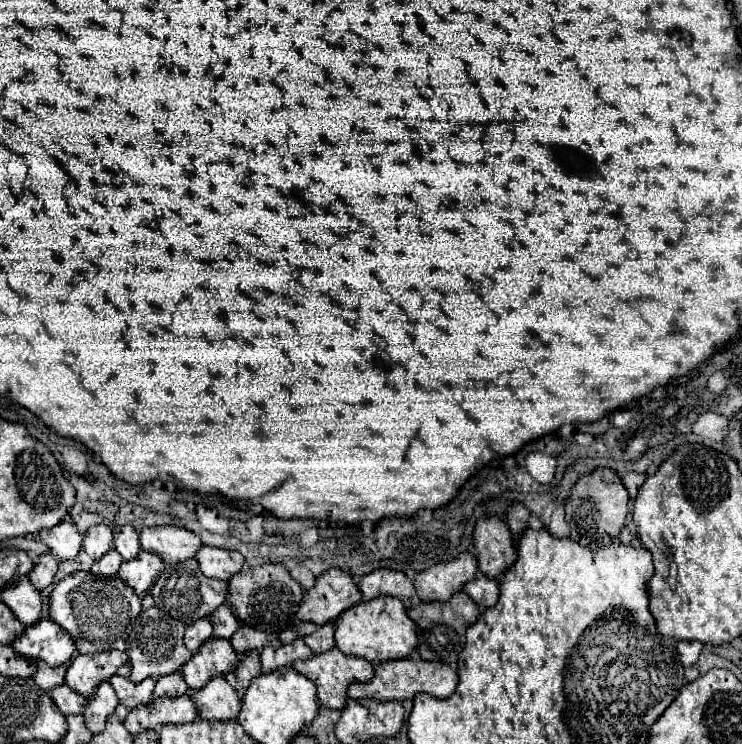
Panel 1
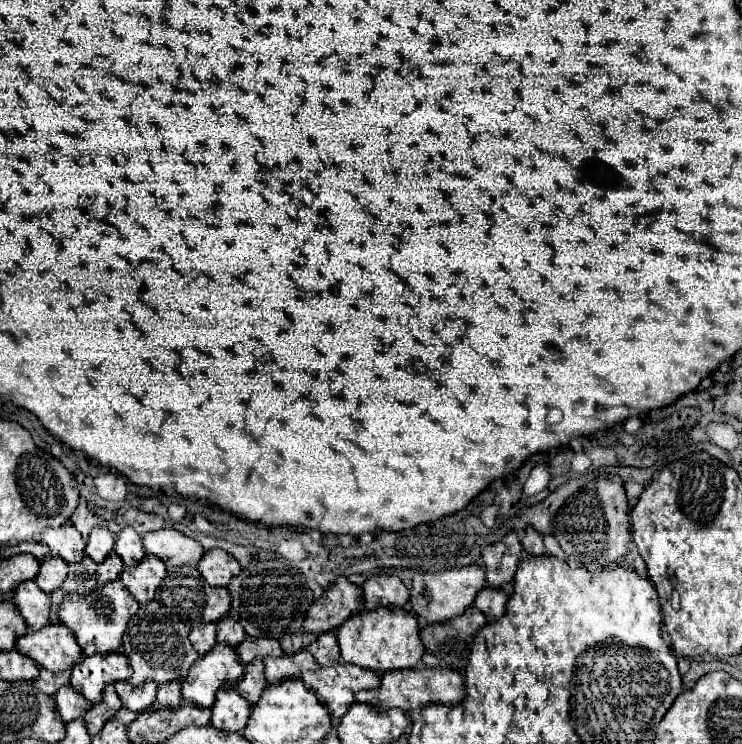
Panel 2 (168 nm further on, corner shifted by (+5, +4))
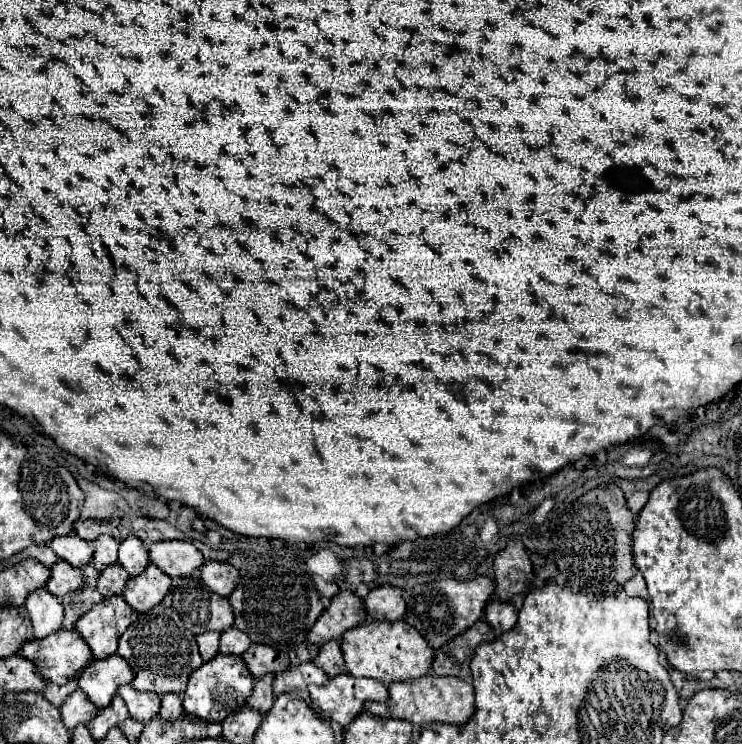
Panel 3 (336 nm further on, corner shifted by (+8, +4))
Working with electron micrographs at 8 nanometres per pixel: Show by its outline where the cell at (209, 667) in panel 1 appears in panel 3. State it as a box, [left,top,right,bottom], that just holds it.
[182,654,254,722]

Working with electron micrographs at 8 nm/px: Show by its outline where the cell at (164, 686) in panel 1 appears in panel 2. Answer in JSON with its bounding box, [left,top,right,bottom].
[157,682,181,708]

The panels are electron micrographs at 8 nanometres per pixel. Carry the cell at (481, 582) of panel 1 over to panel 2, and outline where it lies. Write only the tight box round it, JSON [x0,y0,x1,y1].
[475,588,509,620]

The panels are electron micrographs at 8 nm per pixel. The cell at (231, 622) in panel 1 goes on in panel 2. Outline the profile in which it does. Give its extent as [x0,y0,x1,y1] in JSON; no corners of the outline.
[217,618,245,648]

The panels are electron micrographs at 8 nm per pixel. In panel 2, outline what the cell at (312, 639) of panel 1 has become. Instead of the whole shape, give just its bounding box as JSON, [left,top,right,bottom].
[307,632,341,666]

